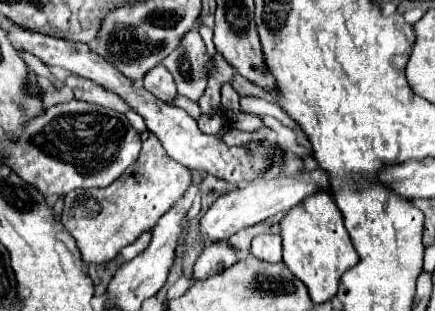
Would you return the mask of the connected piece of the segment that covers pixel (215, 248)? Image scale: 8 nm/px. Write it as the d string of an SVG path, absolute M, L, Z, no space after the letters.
M227 243L207 245L193 267L193 279L203 281L215 273L223 273L223 269L231 267L233 263L235 263L235 251Z

